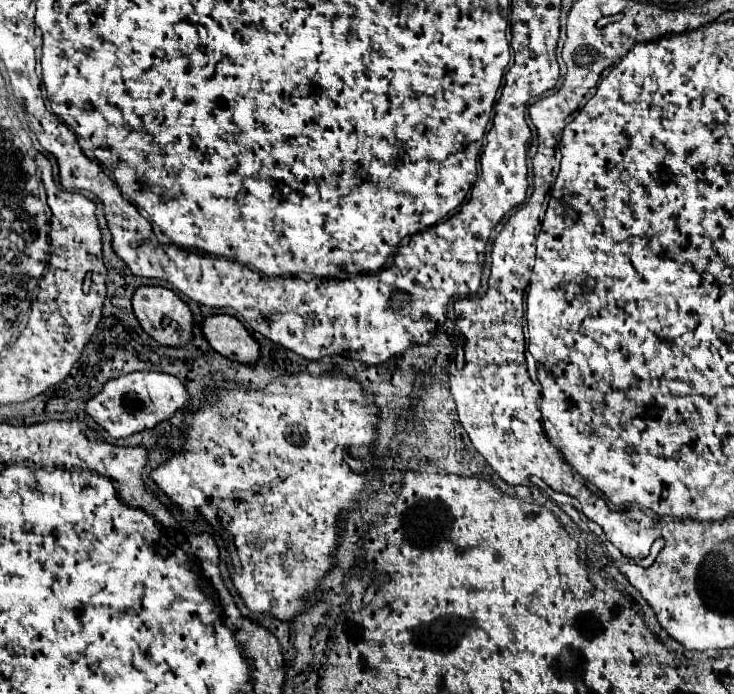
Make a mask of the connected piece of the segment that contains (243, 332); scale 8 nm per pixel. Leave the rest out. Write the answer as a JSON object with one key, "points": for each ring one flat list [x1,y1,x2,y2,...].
{"points":[[216,314,206,318,202,332,208,344,230,360,246,366,254,366,260,360,260,344,234,316]]}

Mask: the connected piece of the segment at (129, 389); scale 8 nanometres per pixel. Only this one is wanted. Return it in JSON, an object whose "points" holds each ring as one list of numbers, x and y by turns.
{"points":[[132,372,106,382,104,388,86,404,86,412,104,430,108,430,112,438,128,438,136,432,154,428,156,424,172,418,178,410,188,408,188,404,188,390,176,376,162,372]]}

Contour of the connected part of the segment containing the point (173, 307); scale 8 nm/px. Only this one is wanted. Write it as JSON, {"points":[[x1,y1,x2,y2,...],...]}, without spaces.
{"points":[[140,286,132,296,132,308,134,308,134,314,140,322,140,326,144,328,144,332,148,336,152,336,158,344,182,348,184,344,192,342,194,316,190,312,188,304,178,294,174,294,172,290,162,288,162,286]]}

